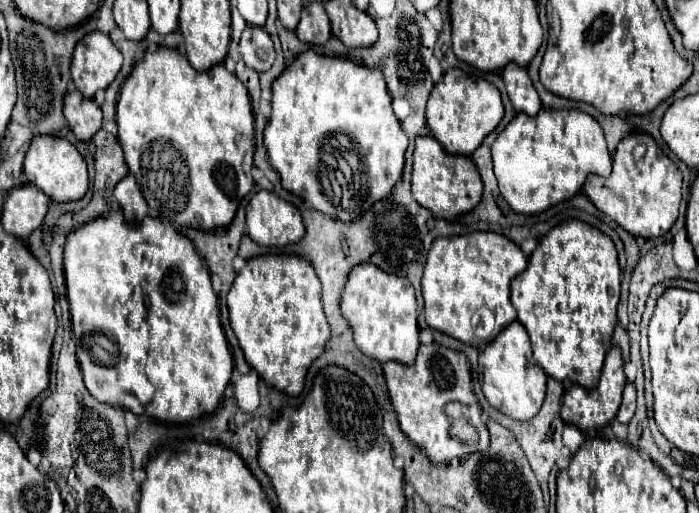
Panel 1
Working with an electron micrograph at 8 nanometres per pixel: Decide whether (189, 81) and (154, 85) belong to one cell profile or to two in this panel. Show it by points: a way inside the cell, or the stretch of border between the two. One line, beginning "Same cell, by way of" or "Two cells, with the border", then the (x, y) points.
Same cell, by way of (172, 86)

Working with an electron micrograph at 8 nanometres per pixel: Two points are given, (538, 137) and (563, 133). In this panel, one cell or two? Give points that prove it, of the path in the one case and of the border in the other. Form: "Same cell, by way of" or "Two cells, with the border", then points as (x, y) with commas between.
Same cell, by way of (554, 128)

